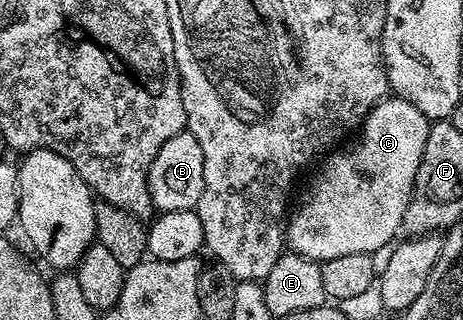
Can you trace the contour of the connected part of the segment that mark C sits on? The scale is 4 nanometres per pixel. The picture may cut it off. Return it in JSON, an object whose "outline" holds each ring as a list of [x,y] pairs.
{"outline":[[[388,95],[375,104],[358,130],[356,141],[352,145],[344,144],[322,158],[323,170],[312,179],[299,210],[296,213],[294,210],[286,222],[286,244],[302,257],[320,263],[341,255],[375,255],[378,249],[386,250],[396,240],[395,232],[398,234],[403,228],[405,207],[409,207],[411,192],[415,190],[417,171],[421,167],[421,155],[430,129],[428,117],[405,99]]]}

